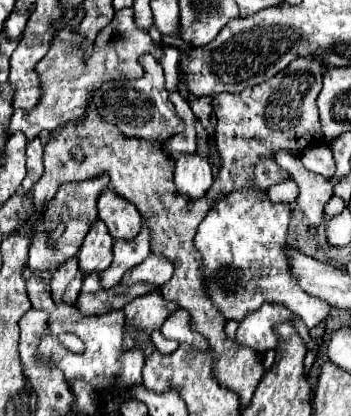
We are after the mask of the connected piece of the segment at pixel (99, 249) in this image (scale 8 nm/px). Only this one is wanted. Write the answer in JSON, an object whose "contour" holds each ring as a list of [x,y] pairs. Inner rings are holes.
{"contour":[[[101,220],[93,222],[93,226],[89,228],[77,258],[79,258],[79,268],[85,274],[103,272],[111,264],[111,260],[113,260],[113,238]]]}

